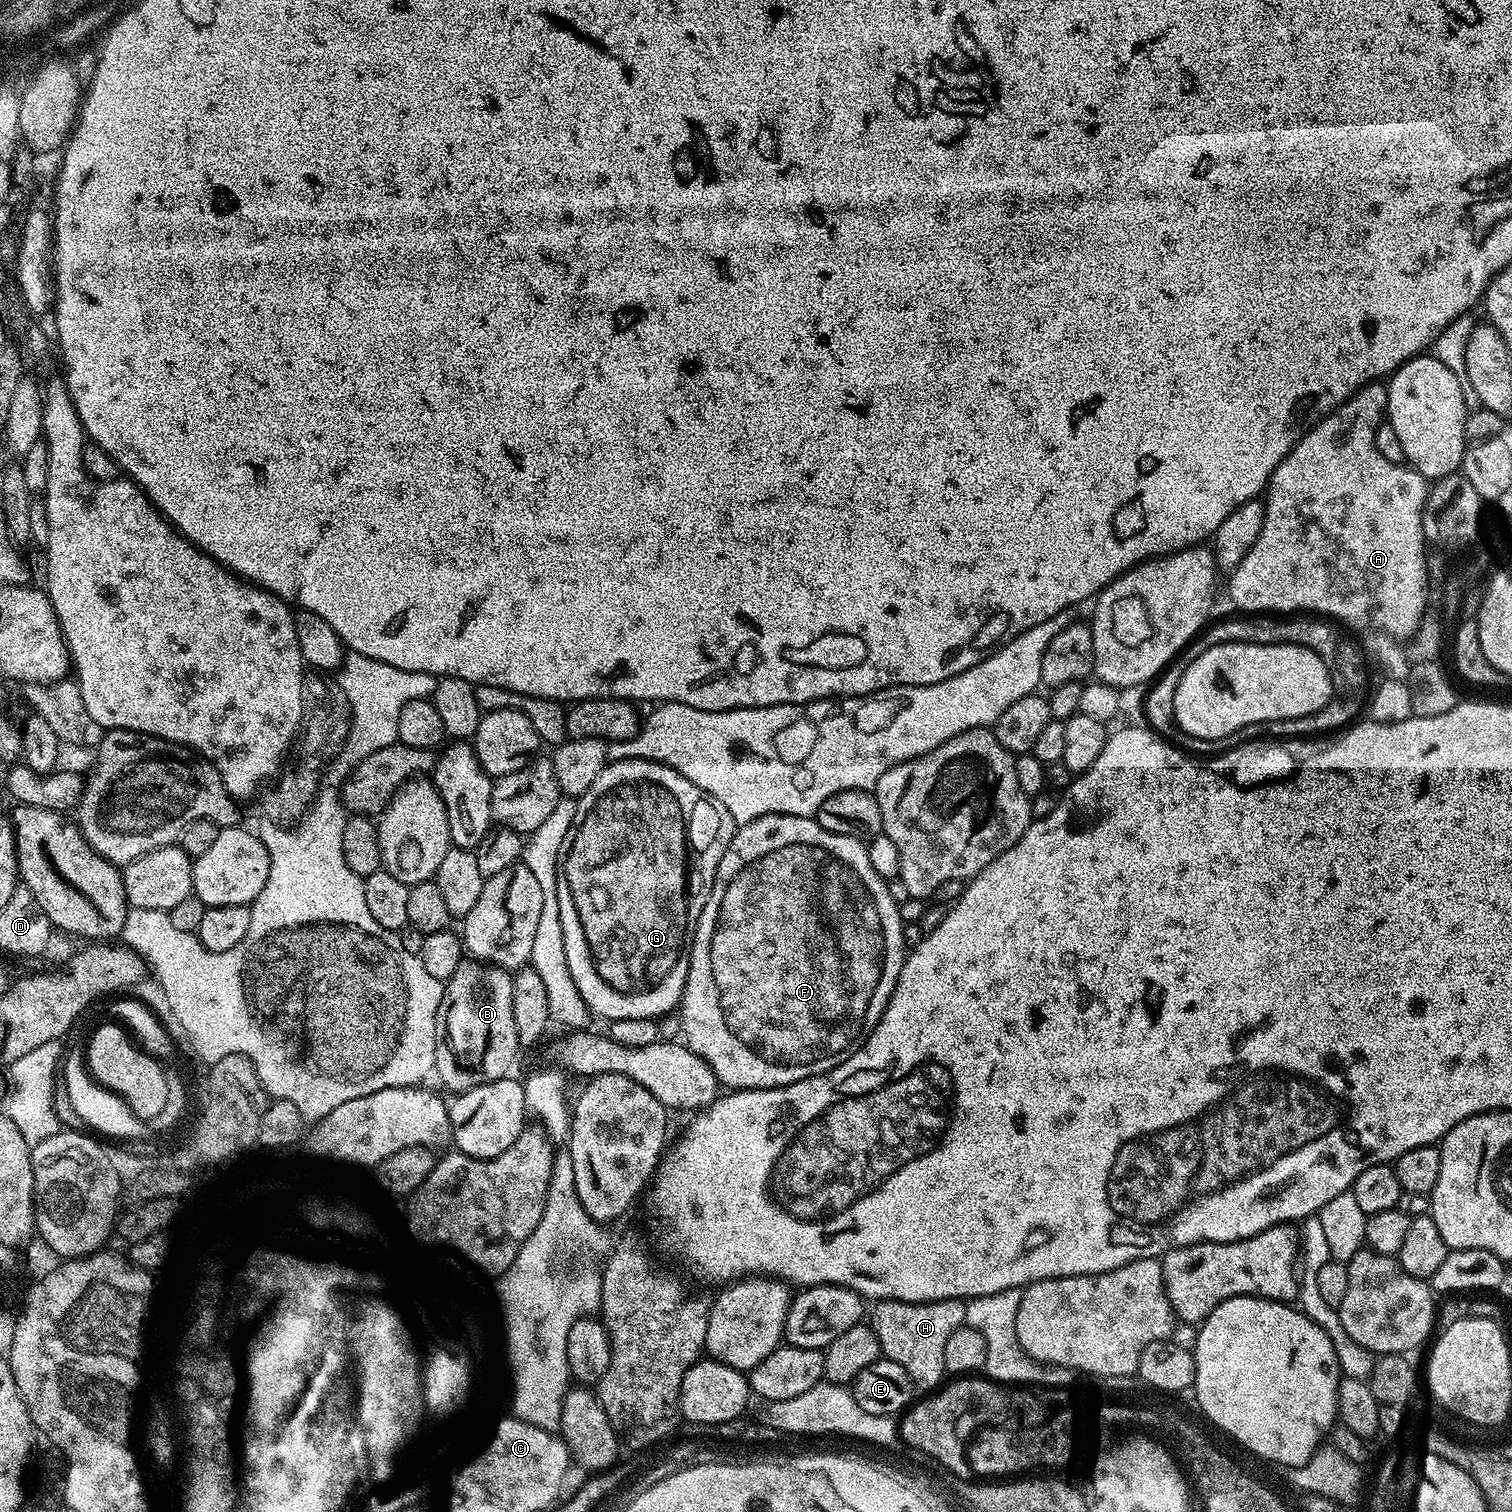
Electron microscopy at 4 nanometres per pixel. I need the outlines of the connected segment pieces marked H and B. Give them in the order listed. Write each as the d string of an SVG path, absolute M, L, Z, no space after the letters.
M901 1300L879 1301L873 1307L876 1308L873 1312L871 1309L870 1326L880 1342L883 1359L898 1362L898 1366L910 1374L917 1389L935 1389L945 1379L946 1341L950 1339L950 1334L954 1334L954 1330L965 1323L965 1305L962 1300L932 1300L929 1304L911 1304Z
M465 958L458 966L458 970L454 970L452 977L446 981L444 997L438 1006L438 1014L436 1015L436 1067L434 1069L434 1076L435 1079L440 1079L449 1088L449 1093L465 1092L474 1086L482 1086L486 1082L505 1079L511 1073L508 1071L511 1070L512 1063L516 1060L516 1055L521 1055L522 1049L518 1042L518 1029L514 1027L514 982L512 977L513 973L509 969L500 968L496 964L485 964L478 960Z

